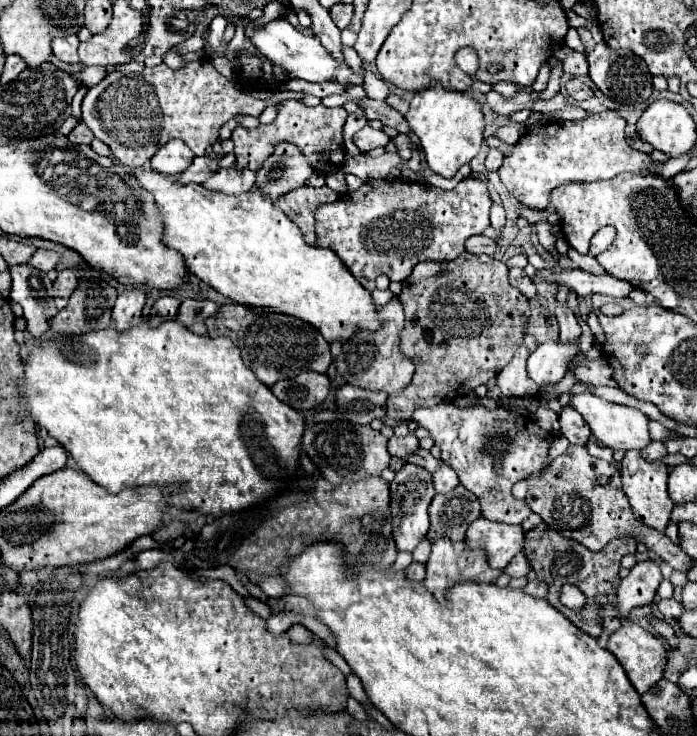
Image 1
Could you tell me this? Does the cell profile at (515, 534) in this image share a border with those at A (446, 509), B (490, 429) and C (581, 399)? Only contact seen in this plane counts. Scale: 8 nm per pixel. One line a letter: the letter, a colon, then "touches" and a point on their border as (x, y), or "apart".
A: touches (469, 525)
B: touches (500, 521)
C: apart

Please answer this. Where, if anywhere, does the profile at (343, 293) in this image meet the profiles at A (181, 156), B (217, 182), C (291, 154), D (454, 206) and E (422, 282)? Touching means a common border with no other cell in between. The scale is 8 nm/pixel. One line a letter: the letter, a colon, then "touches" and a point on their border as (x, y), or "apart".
A: touches (162, 173)
B: touches (224, 194)
C: touches (264, 196)
D: touches (341, 260)
E: apart

